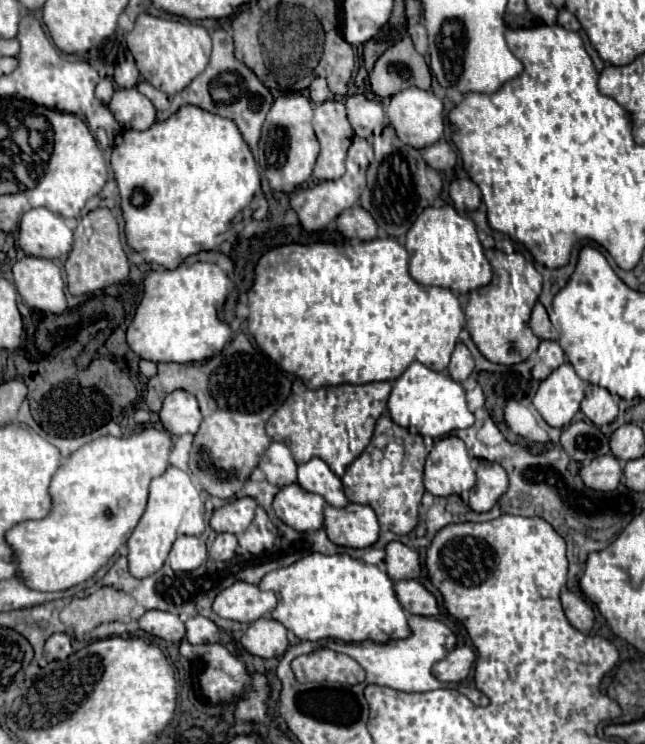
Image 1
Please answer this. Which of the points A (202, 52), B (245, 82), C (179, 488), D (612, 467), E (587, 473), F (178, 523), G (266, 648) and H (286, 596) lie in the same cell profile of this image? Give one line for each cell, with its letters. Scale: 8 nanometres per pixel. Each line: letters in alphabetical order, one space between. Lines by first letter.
A
B
C F
D E
G
H

